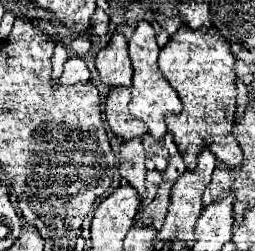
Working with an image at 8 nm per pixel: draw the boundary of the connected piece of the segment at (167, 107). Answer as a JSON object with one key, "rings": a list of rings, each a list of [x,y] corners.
{"rings":[[[140,21],[138,27],[134,29],[130,41],[128,41],[128,51],[130,51],[130,59],[132,59],[132,67],[134,67],[134,79],[132,79],[132,101],[130,101],[130,113],[144,121],[148,125],[148,131],[152,133],[154,139],[162,139],[166,133],[166,123],[164,117],[166,113],[180,113],[182,111],[182,103],[176,95],[176,91],[170,87],[170,83],[162,77],[160,69],[158,69],[158,53],[160,47],[156,43],[156,33],[154,27],[148,21]]]}

